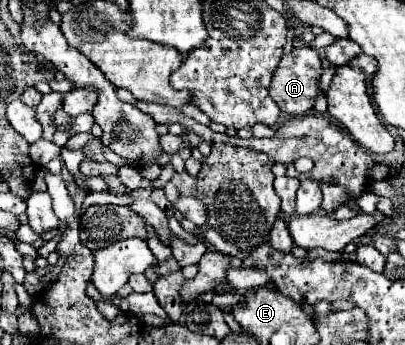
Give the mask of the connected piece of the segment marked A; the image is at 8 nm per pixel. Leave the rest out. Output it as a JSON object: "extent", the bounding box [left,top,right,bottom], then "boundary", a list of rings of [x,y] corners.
{"extent":[269,46,323,116],"boundary":[[[295,46],[289,54],[285,54],[273,74],[271,88],[269,88],[269,94],[277,102],[281,112],[291,114],[291,116],[301,116],[301,114],[309,112],[313,108],[315,98],[321,94],[319,86],[317,86],[321,72],[323,72],[321,58],[311,46]]]}

